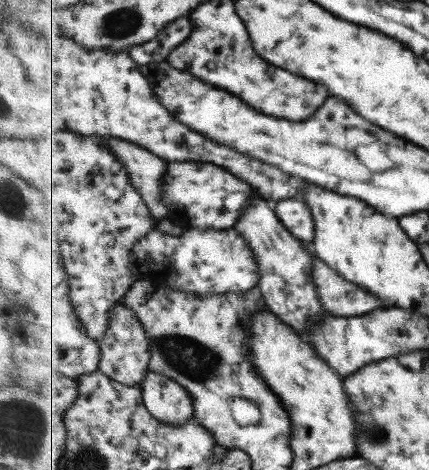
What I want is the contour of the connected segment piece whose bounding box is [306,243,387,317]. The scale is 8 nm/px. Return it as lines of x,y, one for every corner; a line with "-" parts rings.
306,244
307,247
312,249
313,257
315,257
315,268
313,268
313,279
317,283
317,291
321,295
321,302
323,306
328,310
329,313
337,316
361,316
368,312
374,311
375,309
384,308
387,304
383,304
381,296
375,296
371,292
367,292
365,288
345,280
345,277
341,276
339,272
335,272
329,264
323,262
319,256
313,251
313,244

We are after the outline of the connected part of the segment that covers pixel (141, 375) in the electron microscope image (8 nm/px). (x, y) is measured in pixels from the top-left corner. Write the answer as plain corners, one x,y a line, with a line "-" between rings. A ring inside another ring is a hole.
124,298
115,303
109,320
111,321
109,321
105,339
100,344
102,358
98,370
123,384
135,385
135,388
141,387
152,360
151,341
145,332
145,327
141,323
141,319
137,317
135,310
125,303

